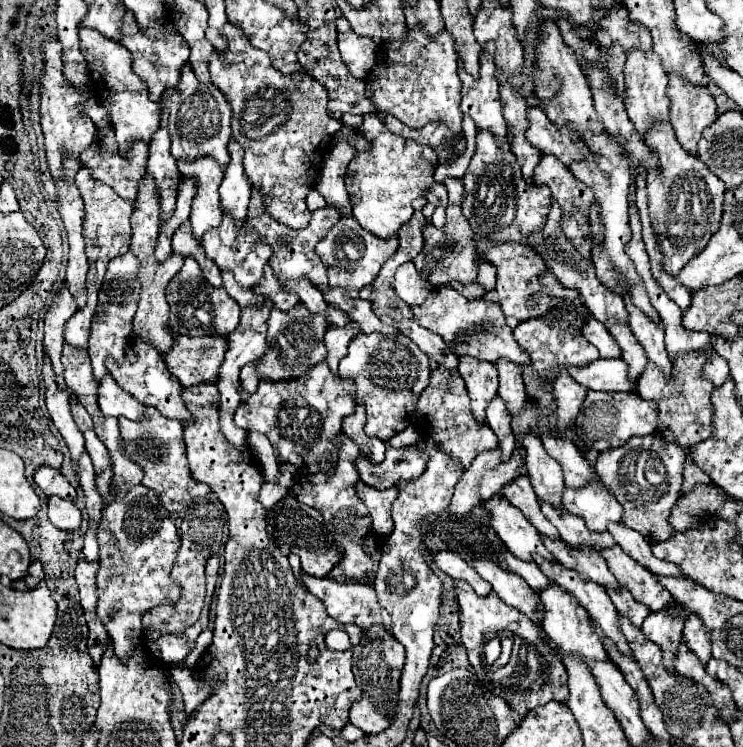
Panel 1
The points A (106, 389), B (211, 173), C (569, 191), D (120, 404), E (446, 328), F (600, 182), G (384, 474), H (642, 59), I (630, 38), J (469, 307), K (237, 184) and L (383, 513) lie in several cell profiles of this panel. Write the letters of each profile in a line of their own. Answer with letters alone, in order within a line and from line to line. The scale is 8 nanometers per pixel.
A D
B
C
E J
F
G
H
I
K
L

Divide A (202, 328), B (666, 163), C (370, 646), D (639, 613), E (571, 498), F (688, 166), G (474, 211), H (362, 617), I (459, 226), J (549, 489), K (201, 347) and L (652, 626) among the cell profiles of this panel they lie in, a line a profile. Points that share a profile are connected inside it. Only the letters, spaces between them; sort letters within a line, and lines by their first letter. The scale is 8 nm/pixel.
A
B F
C
D
E
G
H
I
J
K
L

